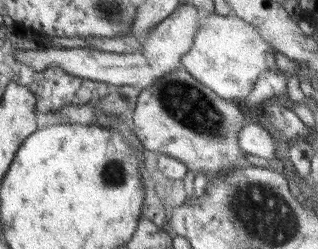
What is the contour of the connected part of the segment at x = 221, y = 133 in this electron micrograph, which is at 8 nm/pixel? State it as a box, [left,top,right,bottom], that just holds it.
[133,69,249,178]

